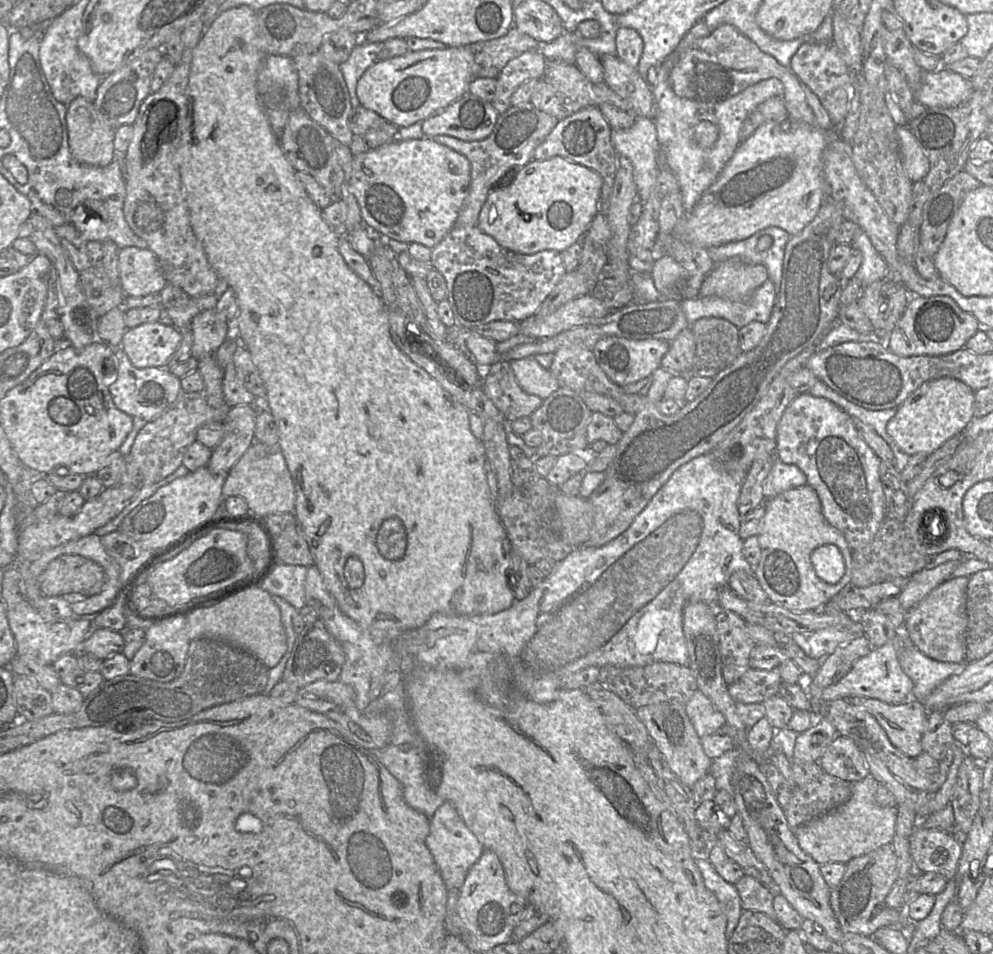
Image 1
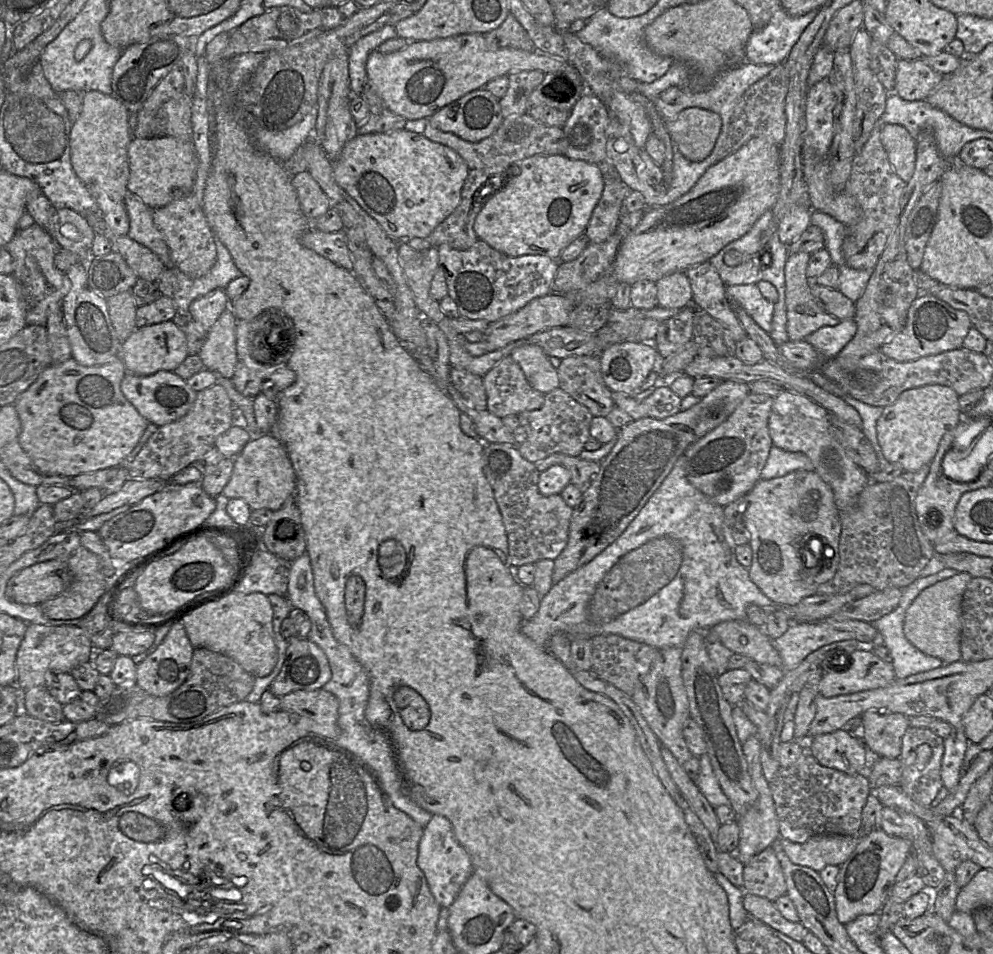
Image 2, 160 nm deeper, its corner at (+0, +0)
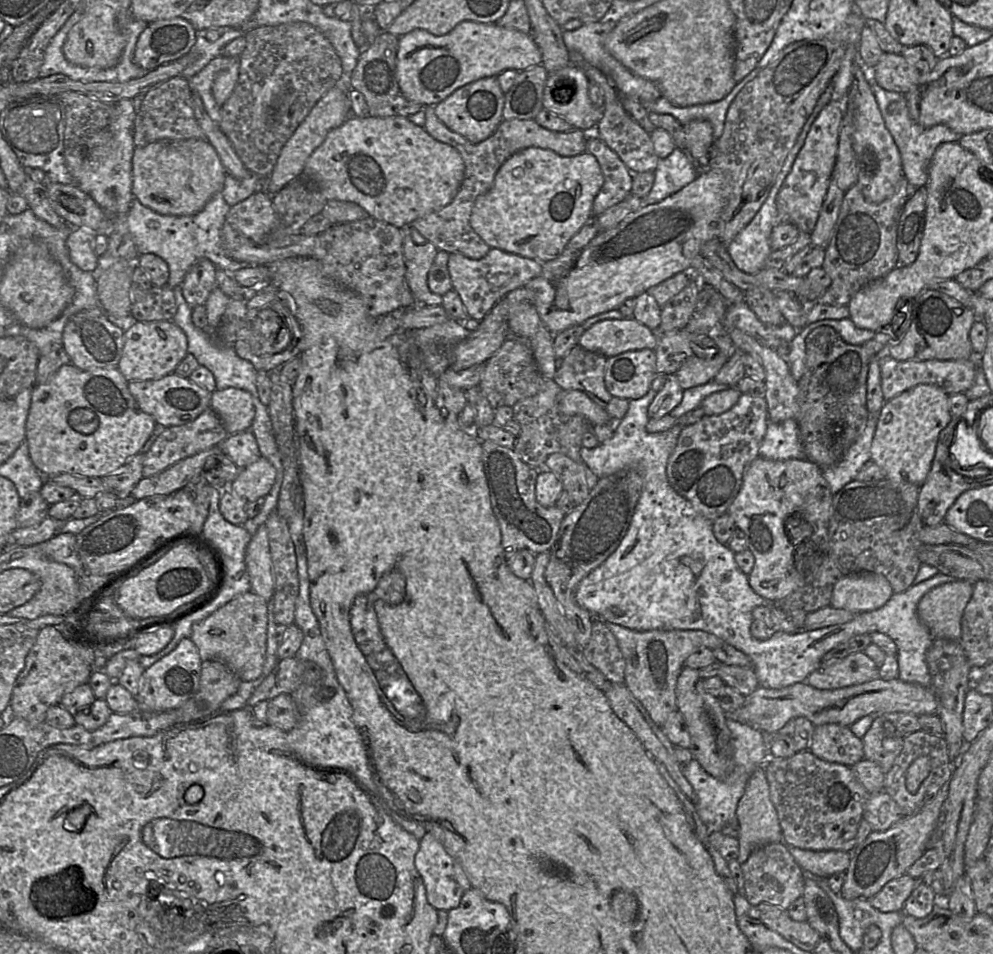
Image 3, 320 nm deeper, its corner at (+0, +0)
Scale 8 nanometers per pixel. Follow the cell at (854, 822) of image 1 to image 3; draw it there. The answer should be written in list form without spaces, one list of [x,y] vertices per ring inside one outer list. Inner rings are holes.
[[[787,845],[802,871],[819,877],[826,877],[837,872],[846,871],[850,864],[851,854],[840,850],[815,851]]]

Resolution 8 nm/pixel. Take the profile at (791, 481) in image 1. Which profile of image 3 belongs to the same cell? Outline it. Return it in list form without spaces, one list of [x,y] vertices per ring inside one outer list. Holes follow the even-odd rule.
[[[796,420],[768,422],[759,456],[770,460],[807,459]]]

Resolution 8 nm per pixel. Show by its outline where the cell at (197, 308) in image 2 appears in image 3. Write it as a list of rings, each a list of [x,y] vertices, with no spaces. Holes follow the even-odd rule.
[[[200,258],[190,266],[181,289],[185,300],[192,308],[205,305],[211,291],[218,287],[216,269],[207,258]]]

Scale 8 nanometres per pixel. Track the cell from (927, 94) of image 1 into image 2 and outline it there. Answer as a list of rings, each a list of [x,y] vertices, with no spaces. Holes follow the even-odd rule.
[[[923,58],[898,59],[894,93],[904,100],[926,100],[943,75],[933,70]]]

